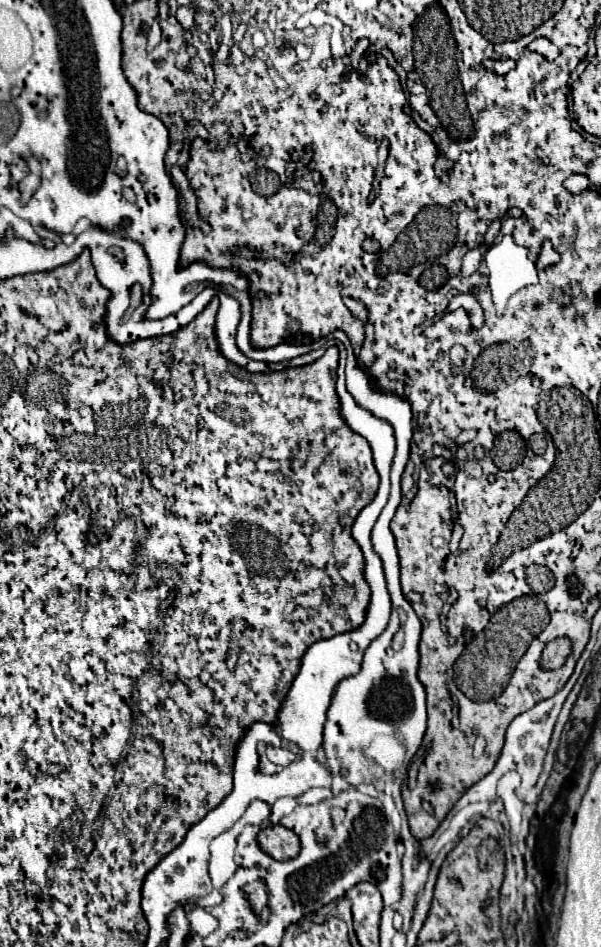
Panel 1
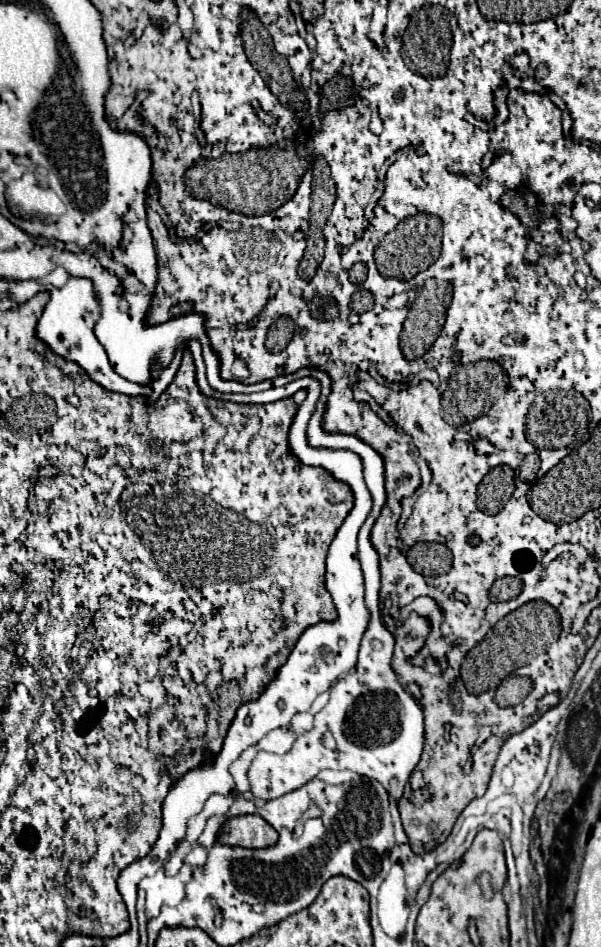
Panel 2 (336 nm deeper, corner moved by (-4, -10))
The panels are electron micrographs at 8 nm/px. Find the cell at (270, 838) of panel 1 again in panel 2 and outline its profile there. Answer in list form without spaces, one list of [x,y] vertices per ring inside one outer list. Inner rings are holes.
[[[238,815],[226,819],[218,831],[218,843],[248,849],[270,847],[278,841],[278,833],[260,815]]]

